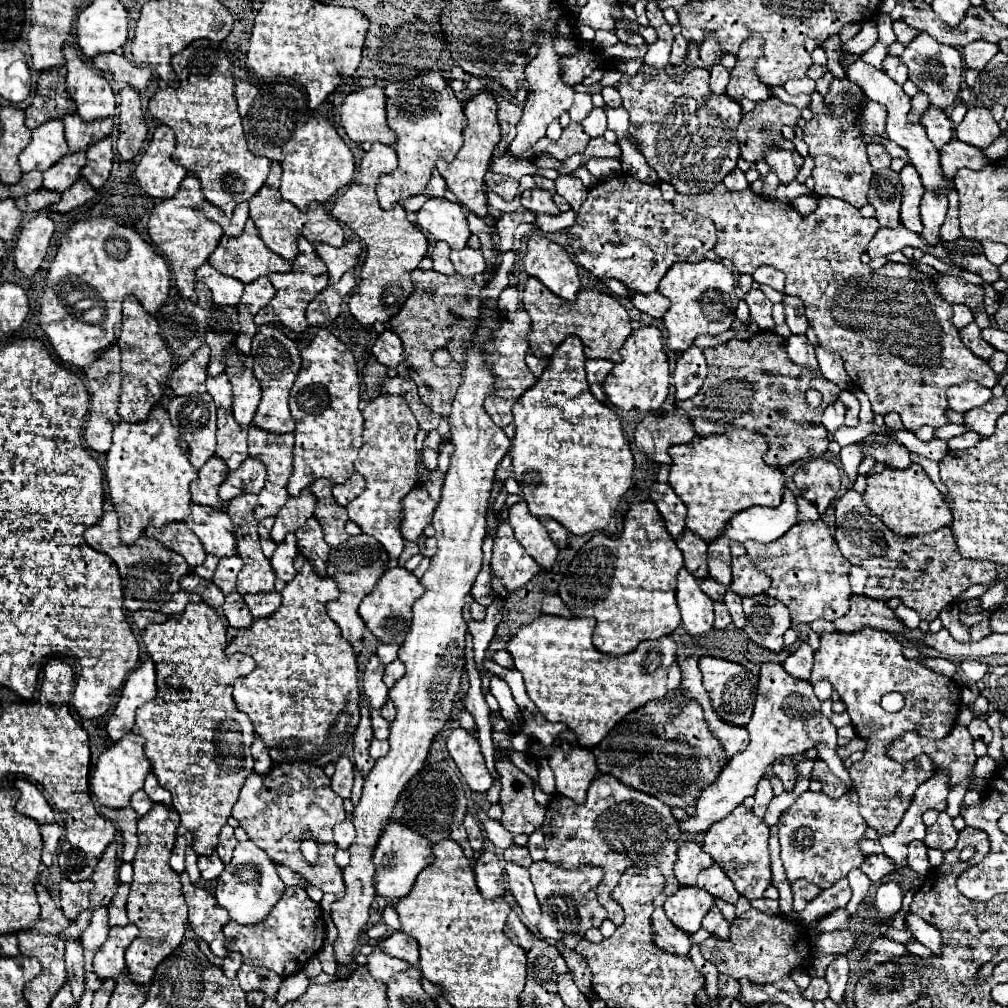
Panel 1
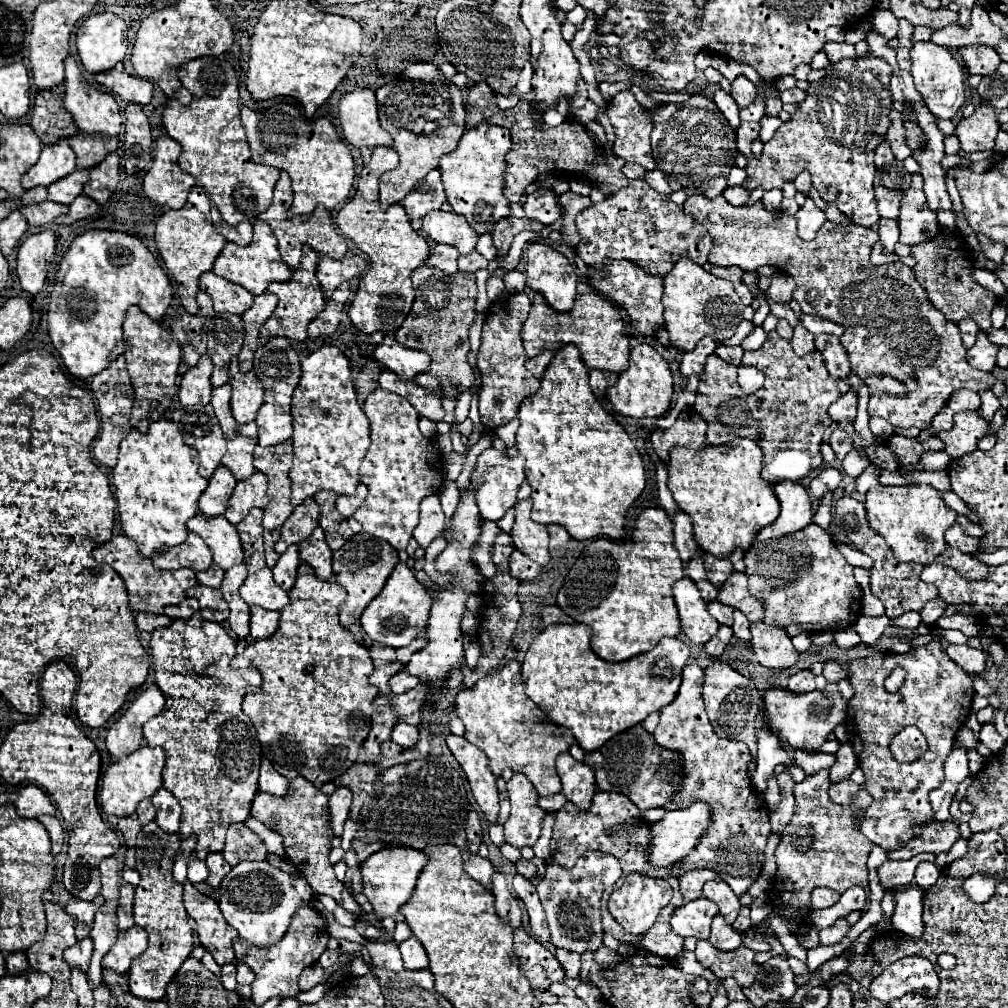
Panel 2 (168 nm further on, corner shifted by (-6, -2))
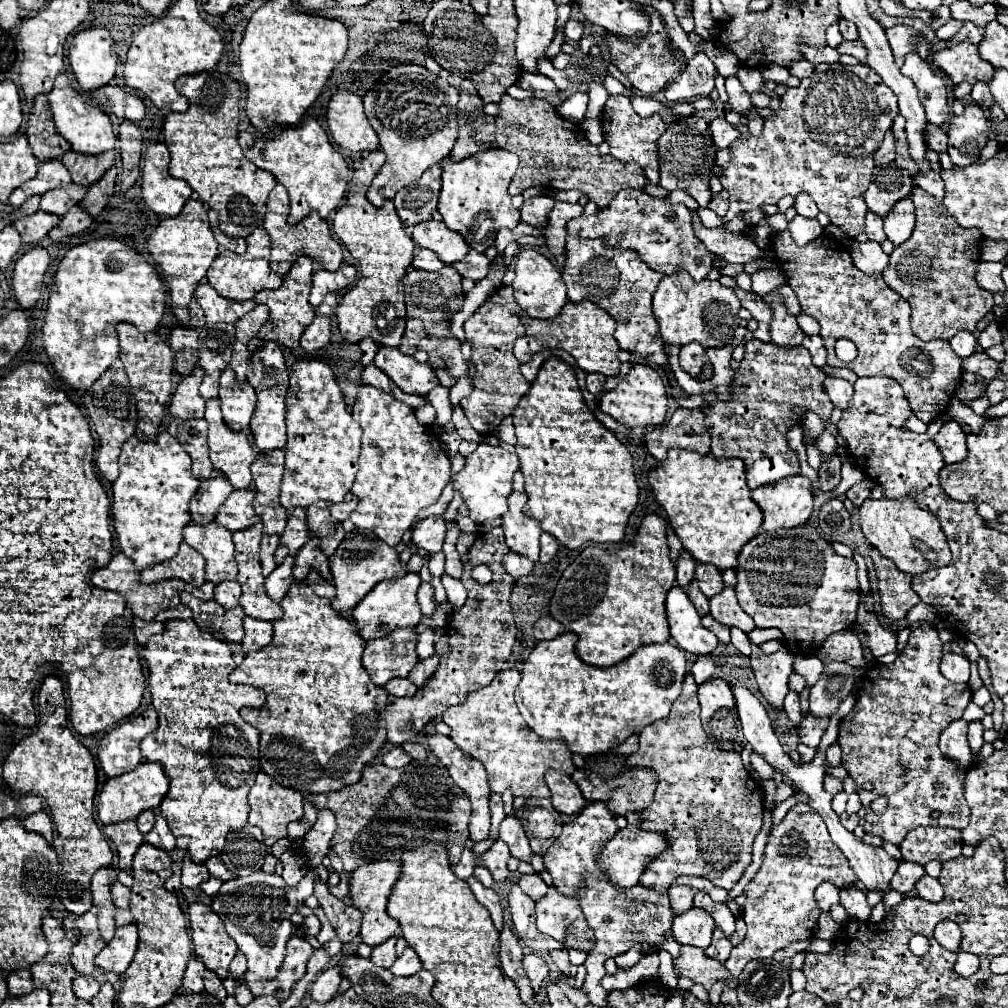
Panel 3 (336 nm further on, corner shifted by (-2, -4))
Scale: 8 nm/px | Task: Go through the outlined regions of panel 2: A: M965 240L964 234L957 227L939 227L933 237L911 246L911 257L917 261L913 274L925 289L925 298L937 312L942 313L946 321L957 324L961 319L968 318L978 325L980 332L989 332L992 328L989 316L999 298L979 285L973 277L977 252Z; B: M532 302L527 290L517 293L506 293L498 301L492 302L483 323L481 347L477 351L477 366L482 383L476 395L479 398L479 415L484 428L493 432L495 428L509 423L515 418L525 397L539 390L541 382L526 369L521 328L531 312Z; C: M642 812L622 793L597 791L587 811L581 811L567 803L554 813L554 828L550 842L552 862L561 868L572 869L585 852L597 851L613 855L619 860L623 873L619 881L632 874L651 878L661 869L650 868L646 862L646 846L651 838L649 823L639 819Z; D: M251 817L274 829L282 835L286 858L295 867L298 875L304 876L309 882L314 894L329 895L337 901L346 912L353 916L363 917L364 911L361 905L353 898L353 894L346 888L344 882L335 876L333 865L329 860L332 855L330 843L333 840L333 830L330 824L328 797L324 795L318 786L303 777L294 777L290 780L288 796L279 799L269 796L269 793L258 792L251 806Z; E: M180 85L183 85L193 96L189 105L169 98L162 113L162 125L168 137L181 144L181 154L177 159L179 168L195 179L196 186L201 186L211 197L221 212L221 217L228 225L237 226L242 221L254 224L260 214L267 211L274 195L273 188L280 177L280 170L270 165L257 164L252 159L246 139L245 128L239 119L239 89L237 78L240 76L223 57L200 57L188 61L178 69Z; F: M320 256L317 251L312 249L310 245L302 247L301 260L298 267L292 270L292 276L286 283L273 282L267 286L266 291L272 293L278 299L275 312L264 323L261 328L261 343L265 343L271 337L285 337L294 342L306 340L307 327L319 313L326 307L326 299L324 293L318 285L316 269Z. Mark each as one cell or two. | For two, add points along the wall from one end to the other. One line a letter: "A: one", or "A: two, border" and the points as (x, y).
A: one
B: one
C: one
D: one
E: one
F: one

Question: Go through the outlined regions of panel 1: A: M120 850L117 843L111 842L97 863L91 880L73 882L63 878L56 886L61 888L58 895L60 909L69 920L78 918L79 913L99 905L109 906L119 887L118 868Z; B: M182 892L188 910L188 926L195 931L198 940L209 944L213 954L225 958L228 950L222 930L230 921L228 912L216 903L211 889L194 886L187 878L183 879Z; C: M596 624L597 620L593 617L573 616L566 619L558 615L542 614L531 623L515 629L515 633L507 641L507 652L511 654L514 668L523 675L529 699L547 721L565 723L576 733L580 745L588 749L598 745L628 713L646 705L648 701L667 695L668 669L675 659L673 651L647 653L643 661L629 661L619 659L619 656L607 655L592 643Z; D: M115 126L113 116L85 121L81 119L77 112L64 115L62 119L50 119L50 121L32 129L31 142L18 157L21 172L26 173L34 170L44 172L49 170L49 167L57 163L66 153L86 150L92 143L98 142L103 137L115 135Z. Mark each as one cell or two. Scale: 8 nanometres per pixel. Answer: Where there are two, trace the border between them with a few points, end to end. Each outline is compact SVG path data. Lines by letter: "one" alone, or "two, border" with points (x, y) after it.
A: two, border (91, 879), (93, 887), (89, 894), (90, 907)
B: one
C: one
D: two, border (62, 119), (64, 138), (69, 151)

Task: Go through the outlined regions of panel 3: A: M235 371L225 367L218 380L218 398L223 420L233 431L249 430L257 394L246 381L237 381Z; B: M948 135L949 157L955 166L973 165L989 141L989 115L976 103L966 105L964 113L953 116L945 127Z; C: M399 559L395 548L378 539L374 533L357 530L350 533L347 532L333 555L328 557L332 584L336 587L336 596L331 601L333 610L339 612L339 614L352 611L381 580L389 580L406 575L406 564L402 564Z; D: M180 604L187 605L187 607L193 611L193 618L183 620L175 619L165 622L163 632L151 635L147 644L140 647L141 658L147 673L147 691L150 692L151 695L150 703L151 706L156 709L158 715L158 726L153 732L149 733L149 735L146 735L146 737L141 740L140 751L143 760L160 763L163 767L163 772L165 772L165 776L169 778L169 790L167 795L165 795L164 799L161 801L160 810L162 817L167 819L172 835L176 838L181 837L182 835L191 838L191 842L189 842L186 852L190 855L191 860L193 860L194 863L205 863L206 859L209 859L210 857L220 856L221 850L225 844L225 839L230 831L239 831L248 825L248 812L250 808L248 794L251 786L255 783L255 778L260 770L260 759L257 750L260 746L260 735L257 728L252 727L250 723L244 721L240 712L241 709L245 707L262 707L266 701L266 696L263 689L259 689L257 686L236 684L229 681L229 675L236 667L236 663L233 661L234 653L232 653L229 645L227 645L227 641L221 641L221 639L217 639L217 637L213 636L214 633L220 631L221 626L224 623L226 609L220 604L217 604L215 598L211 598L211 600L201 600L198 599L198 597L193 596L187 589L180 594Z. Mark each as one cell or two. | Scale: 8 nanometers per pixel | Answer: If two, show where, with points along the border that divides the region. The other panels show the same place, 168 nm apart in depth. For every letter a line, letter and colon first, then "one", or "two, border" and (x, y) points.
A: one
B: one
C: one
D: two, border (192, 618), (200, 628), (212, 634)

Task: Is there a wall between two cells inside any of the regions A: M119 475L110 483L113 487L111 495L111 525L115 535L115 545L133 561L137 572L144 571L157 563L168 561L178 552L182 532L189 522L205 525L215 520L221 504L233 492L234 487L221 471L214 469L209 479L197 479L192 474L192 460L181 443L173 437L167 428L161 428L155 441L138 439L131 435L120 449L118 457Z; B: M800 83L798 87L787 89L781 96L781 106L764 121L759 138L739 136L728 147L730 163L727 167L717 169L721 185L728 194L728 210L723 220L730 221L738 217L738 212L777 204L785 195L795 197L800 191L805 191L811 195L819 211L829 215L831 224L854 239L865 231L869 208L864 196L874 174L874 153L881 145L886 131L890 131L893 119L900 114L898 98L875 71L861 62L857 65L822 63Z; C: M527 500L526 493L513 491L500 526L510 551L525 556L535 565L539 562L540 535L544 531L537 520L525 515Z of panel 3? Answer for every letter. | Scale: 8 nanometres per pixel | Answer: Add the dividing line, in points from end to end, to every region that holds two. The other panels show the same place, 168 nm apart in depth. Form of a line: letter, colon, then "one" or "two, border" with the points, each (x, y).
A: two, border (200, 480), (189, 503), (188, 513), (192, 521)
B: one
C: one

